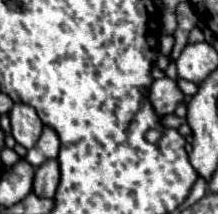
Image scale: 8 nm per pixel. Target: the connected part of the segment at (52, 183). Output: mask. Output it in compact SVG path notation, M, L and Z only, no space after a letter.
M48 160L46 164L36 168L34 192L38 192L38 196L54 196L54 192L58 188L58 182L60 182L58 160Z

